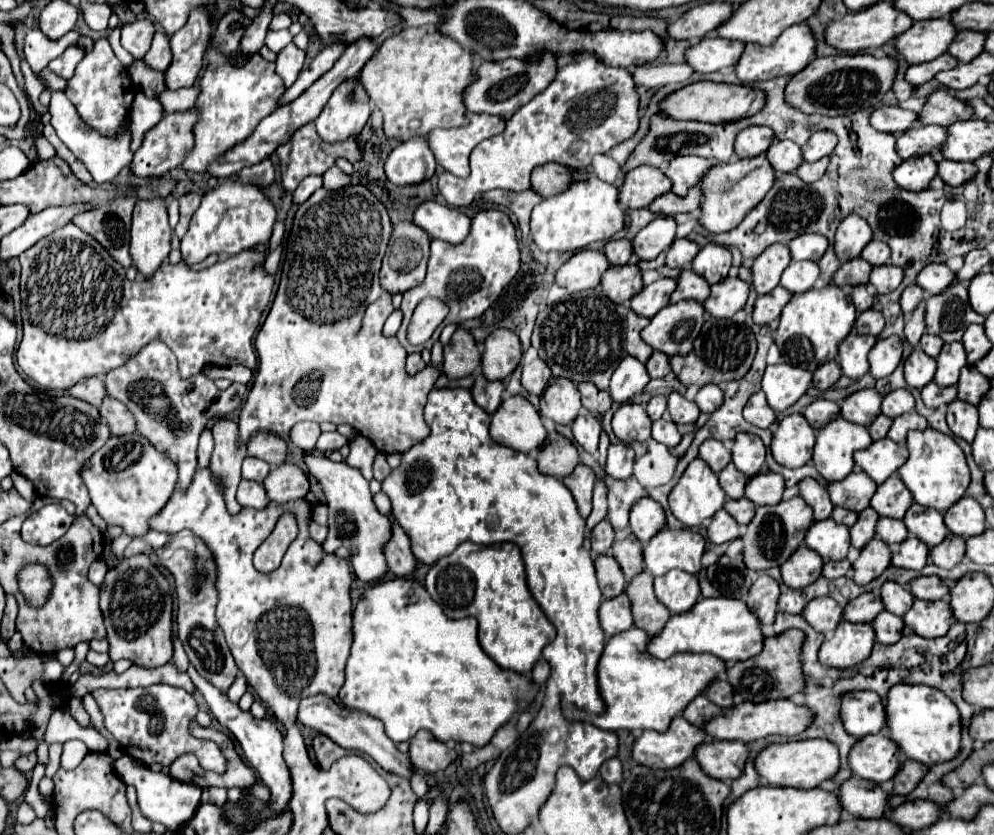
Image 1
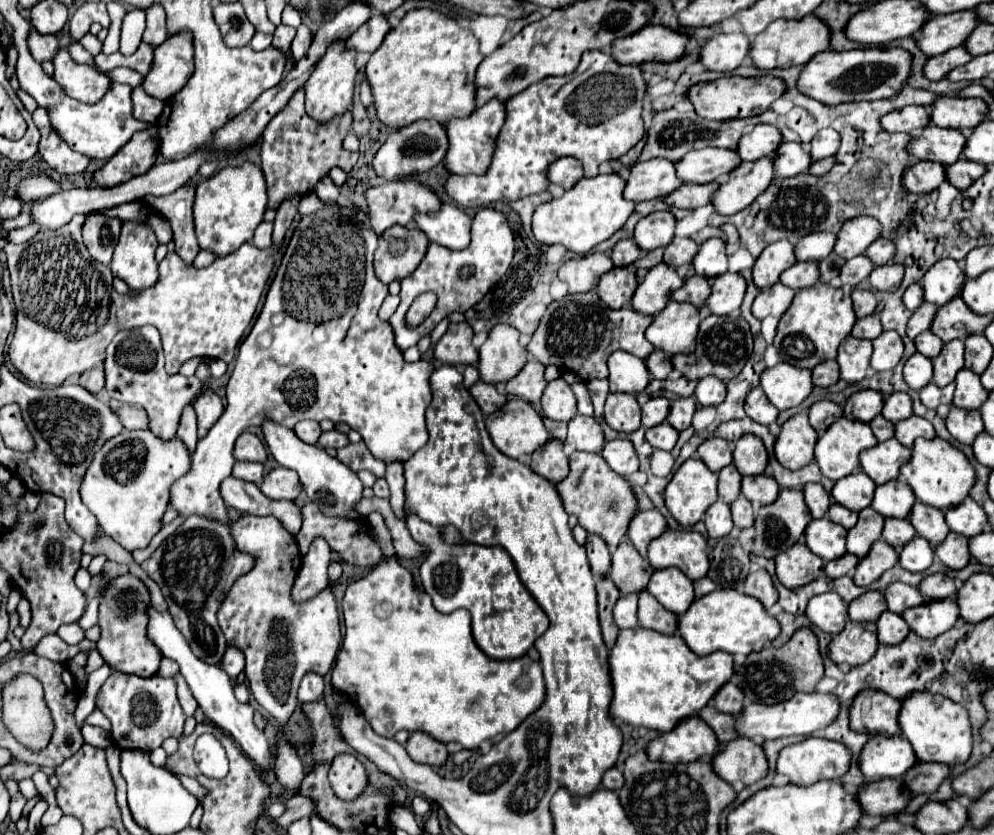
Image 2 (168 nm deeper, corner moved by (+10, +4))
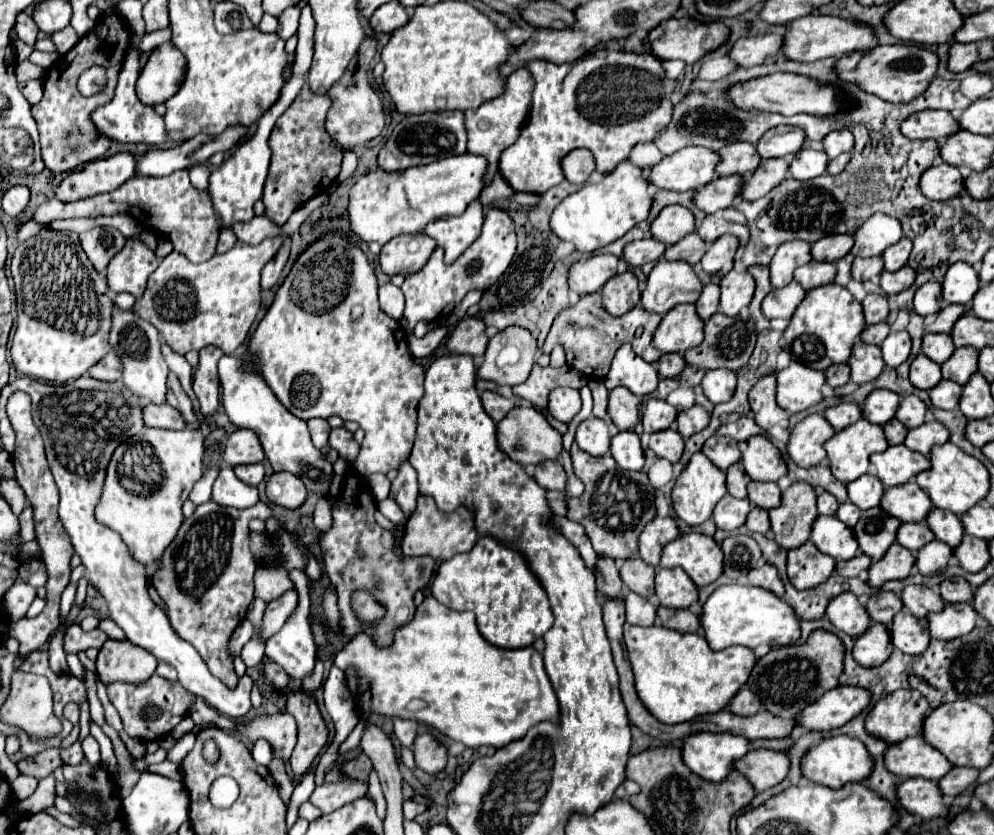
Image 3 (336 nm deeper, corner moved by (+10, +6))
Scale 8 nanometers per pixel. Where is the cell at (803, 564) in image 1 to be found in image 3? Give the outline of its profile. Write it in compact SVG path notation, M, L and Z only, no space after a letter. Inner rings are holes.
M810 541L788 551L788 579L796 589L824 583L834 571L834 559L820 553Z

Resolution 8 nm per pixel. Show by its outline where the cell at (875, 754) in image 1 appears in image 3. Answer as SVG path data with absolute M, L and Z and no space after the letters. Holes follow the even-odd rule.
M920 735L890 743L884 753L884 765L890 773L902 779L922 777L930 781L942 779L952 769L946 757L940 757L940 751L926 745Z

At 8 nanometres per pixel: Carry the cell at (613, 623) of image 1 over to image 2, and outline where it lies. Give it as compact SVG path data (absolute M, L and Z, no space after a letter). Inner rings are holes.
M622 595L620 603L616 603L614 619L620 629L630 629L638 627L638 595Z

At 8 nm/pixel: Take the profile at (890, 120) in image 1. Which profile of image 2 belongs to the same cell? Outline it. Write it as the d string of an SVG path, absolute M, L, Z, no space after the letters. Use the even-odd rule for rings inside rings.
M910 105L910 107L904 107L896 113L892 111L892 113L884 115L882 123L888 133L896 133L896 131L914 133L914 131L930 125L930 113L920 105Z

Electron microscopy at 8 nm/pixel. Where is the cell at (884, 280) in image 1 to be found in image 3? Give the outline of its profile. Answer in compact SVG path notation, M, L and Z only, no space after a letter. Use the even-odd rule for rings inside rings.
M906 265L904 269L894 271L894 273L884 271L884 273L880 275L880 287L882 287L882 291L884 291L886 295L894 295L894 293L900 293L900 291L908 289L908 287L914 283L914 277L916 277L916 273L914 273L914 269L908 267L908 265Z

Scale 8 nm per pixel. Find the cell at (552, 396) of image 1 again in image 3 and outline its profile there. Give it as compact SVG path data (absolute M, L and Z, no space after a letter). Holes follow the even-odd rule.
M554 389L548 397L548 411L554 419L570 423L570 419L580 411L580 393L576 389Z

